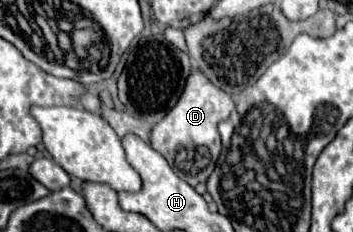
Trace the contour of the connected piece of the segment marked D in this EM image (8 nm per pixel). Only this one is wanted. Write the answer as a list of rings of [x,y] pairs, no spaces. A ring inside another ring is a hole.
[[[195,71],[193,75],[189,75],[185,91],[179,97],[177,105],[151,131],[151,145],[167,159],[173,173],[187,181],[191,187],[205,183],[213,173],[217,157],[221,153],[221,137],[217,133],[217,125],[221,121],[227,121],[233,109],[233,99],[225,91],[217,89],[205,75]]]

